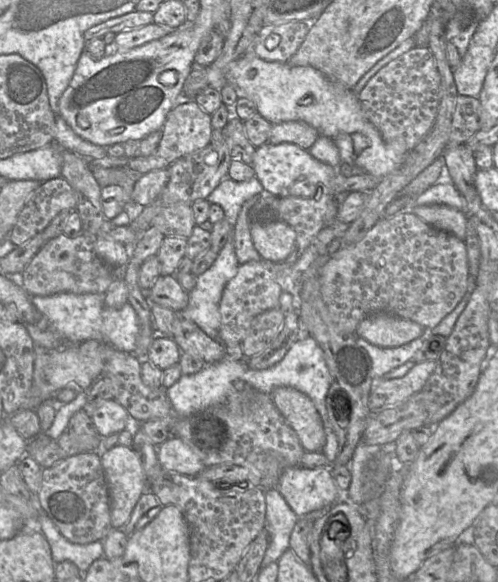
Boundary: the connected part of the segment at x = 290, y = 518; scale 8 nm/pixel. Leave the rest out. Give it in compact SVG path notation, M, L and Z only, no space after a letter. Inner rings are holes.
M273 488L264 492L266 501L265 529L268 533L266 548L261 566L277 562L289 549L290 535L299 517L290 508L280 492Z

